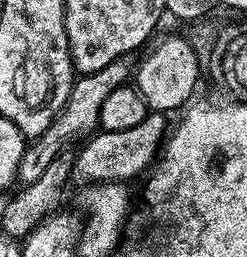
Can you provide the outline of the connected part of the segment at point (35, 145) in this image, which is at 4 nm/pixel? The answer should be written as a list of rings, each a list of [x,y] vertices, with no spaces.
[[[116,59],[110,65],[106,65],[106,69],[98,69],[98,73],[80,75],[73,82],[66,105],[60,110],[50,129],[46,129],[46,133],[35,136],[25,146],[22,161],[18,165],[18,179],[21,184],[38,181],[38,177],[42,177],[43,171],[53,163],[54,157],[58,157],[58,153],[69,150],[75,139],[83,140],[100,127],[99,114],[102,113],[102,105],[106,97],[129,82],[130,67],[126,64],[124,59]]]

